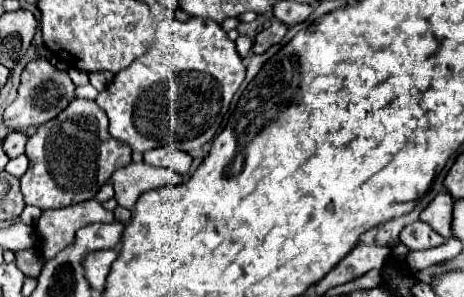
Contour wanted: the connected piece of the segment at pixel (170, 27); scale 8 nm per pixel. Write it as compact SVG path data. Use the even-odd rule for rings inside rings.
M170 18L156 24L154 30L156 40L148 48L148 52L134 60L128 68L120 70L110 86L98 94L96 104L110 118L110 136L130 146L132 152L146 152L168 144L184 152L198 150L216 136L216 130L220 128L222 118L228 112L232 96L244 82L244 60L236 50L236 42L232 42L226 30L214 20L188 18L180 22L176 18Z

